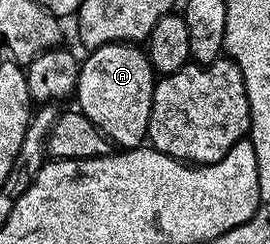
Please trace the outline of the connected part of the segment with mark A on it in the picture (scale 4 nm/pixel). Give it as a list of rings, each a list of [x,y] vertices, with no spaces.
[[[138,44],[102,45],[82,58],[74,100],[80,113],[120,150],[138,149],[147,141],[149,111],[157,74],[146,52]]]

